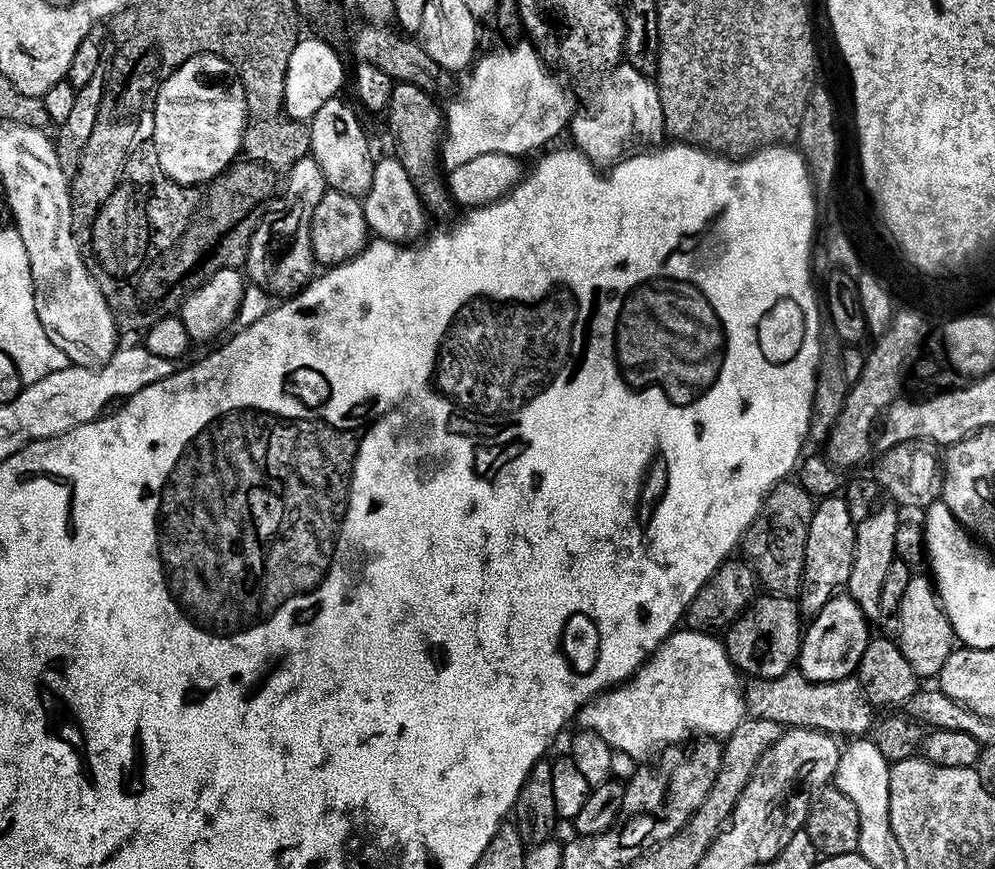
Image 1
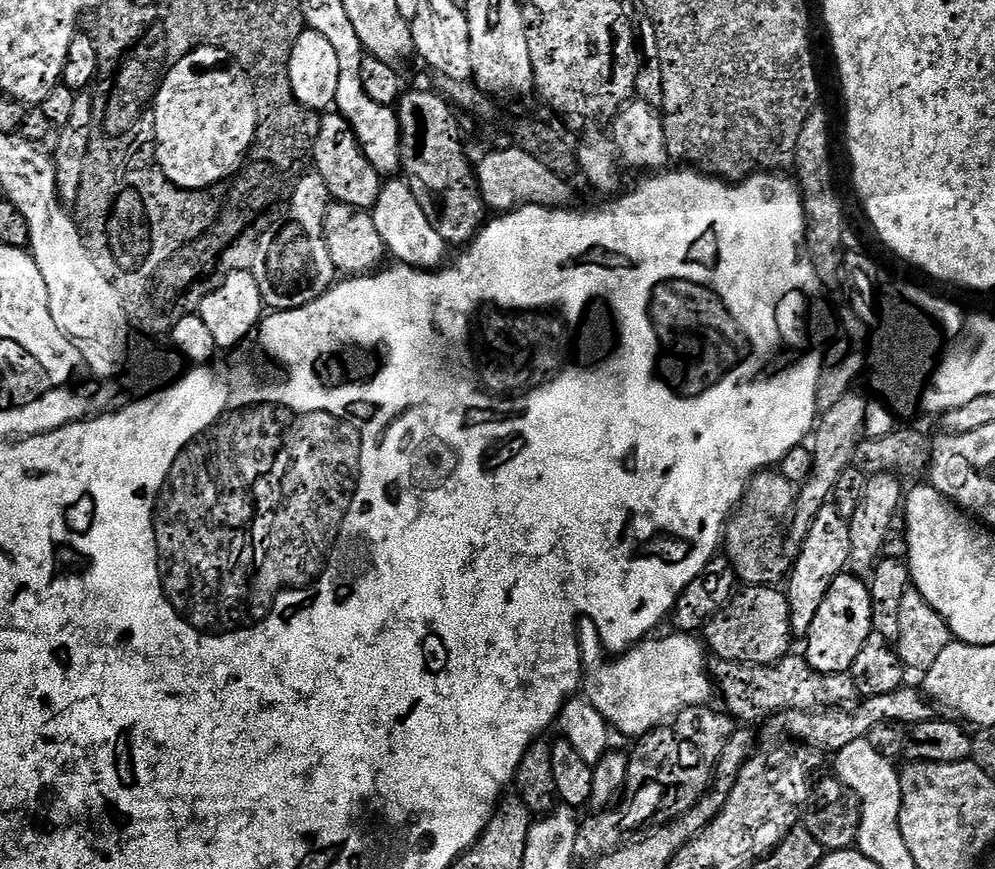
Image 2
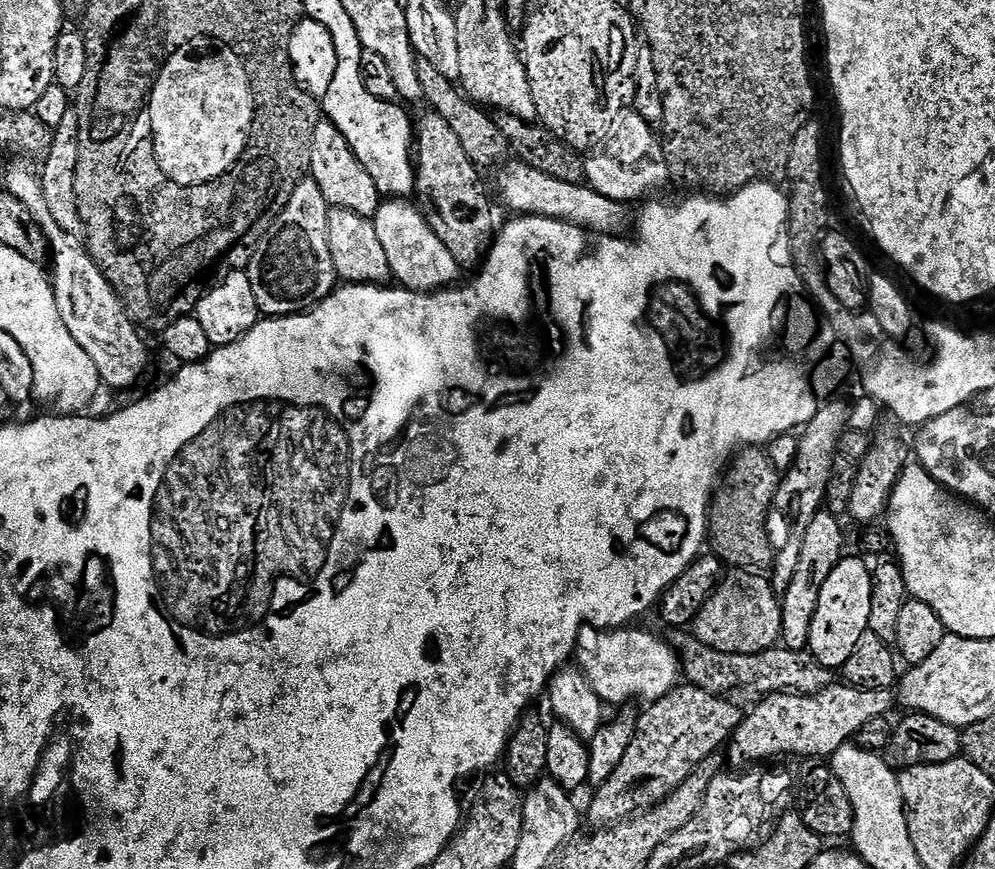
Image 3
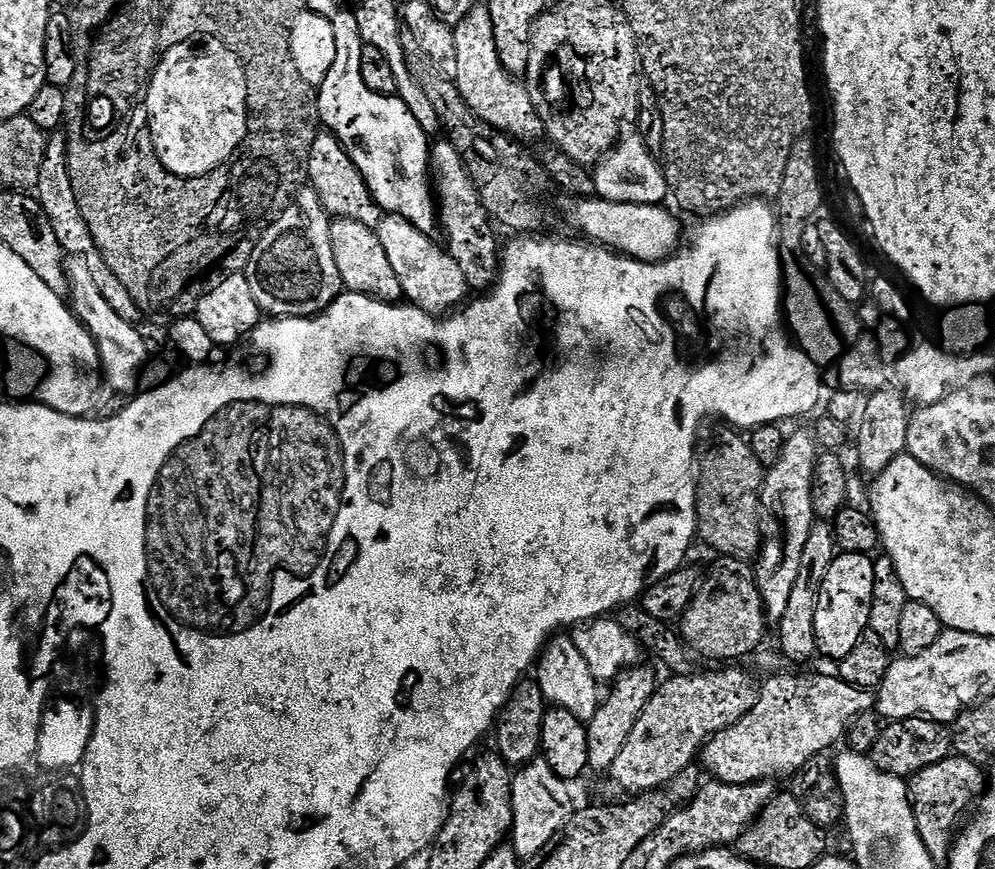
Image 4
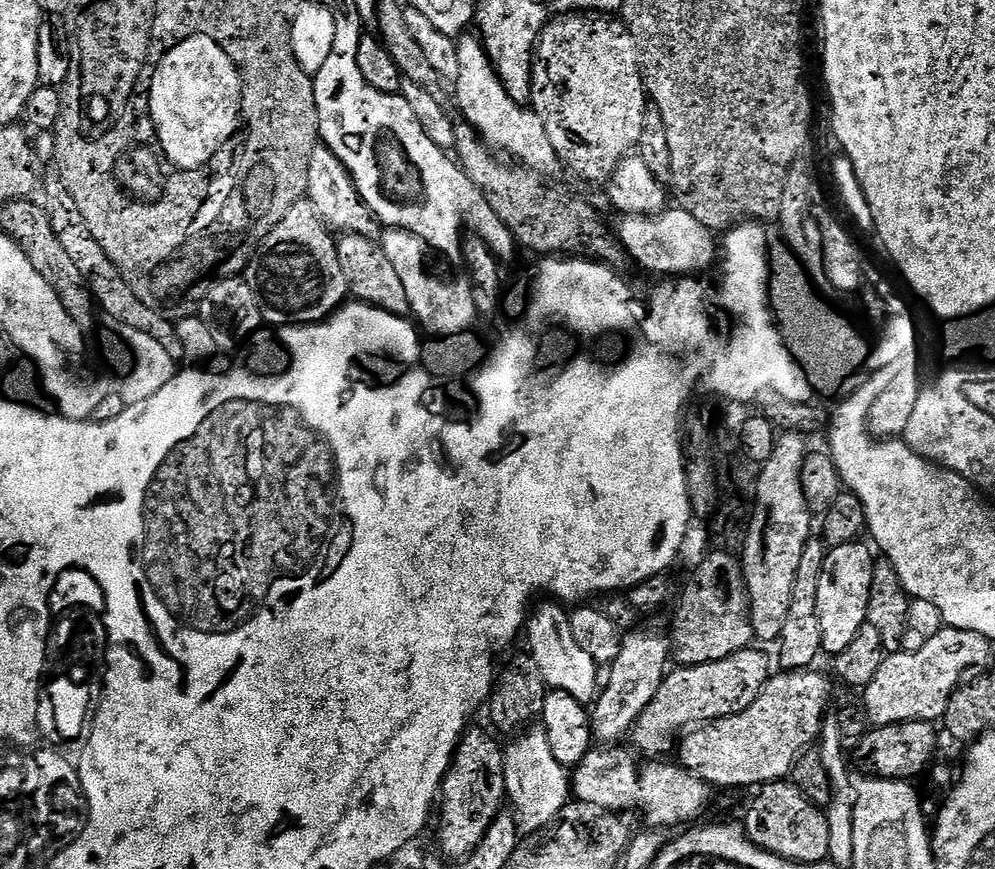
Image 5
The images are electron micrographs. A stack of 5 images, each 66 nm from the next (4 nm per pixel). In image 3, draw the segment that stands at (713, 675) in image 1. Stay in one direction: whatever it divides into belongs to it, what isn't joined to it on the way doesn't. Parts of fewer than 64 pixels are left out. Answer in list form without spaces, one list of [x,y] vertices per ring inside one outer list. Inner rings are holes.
[[[640,626],[596,630],[591,633],[592,637],[588,641],[583,641],[579,663],[583,665],[582,671],[587,676],[594,694],[605,705],[628,704],[631,700],[653,702],[662,699],[681,679],[680,662],[668,643],[661,637],[659,640],[658,637],[636,627]]]

